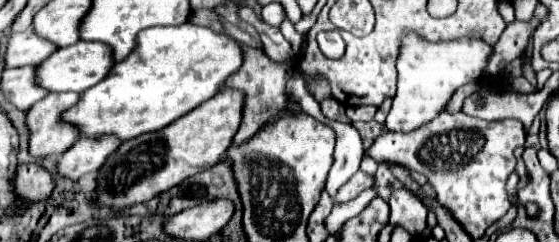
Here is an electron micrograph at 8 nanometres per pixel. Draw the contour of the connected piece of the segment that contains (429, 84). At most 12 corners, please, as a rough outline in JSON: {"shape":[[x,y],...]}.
{"shape":[[407,34],[387,130],[411,132],[485,72],[479,38],[423,42]]}

